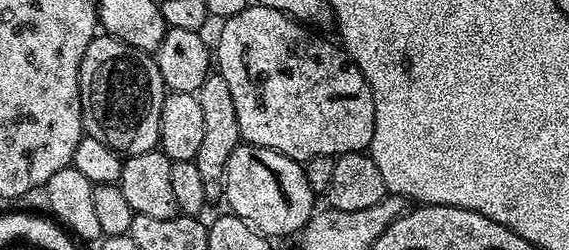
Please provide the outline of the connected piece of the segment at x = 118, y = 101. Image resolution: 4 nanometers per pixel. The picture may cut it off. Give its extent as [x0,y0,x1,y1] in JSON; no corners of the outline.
[79,34,167,157]

